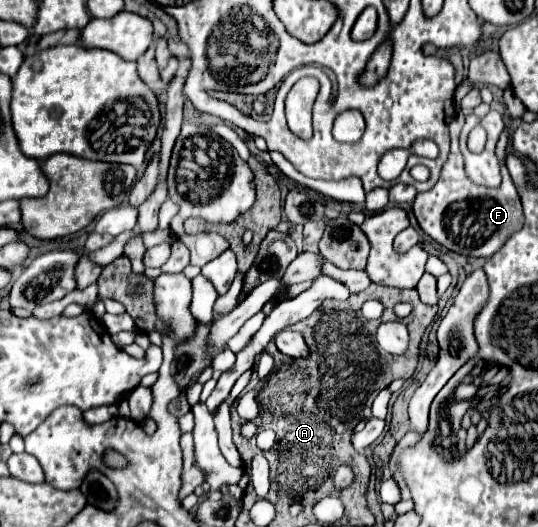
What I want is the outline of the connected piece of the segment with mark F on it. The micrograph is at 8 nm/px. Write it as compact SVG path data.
M458 113L456 119L450 123L450 155L440 171L438 183L424 193L418 193L414 199L414 215L418 219L418 225L426 235L430 235L440 245L448 247L450 251L456 251L460 255L470 257L492 257L512 233L516 233L522 223L522 205L518 191L512 183L512 177L506 169L506 148L508 146L508 133L501 133L496 146L496 155L500 161L502 185L500 187L482 187L474 185L462 163L462 153L458 149L458 135L464 123L464 115Z

